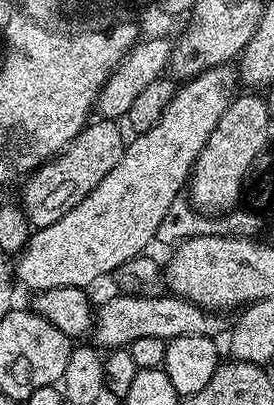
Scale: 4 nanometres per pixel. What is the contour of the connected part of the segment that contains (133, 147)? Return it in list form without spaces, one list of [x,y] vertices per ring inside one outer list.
[[[233,66],[213,67],[204,73],[195,75],[193,79],[187,79],[175,90],[172,101],[168,105],[168,109],[164,109],[164,113],[160,117],[160,121],[156,121],[156,125],[152,125],[152,129],[135,134],[134,140],[125,144],[120,161],[116,161],[116,169],[112,169],[112,173],[108,173],[108,177],[104,177],[104,181],[100,181],[100,185],[96,185],[96,189],[92,189],[92,193],[88,193],[88,197],[84,197],[84,201],[80,201],[80,205],[76,205],[76,209],[72,209],[68,213],[64,213],[64,217],[60,217],[60,221],[56,221],[47,227],[39,227],[31,234],[29,241],[25,247],[16,255],[16,279],[19,284],[22,283],[26,287],[31,287],[31,292],[37,293],[44,289],[58,289],[60,287],[81,287],[89,288],[89,283],[94,283],[97,279],[102,279],[105,275],[113,276],[118,267],[124,265],[129,259],[135,258],[143,254],[150,245],[155,242],[157,230],[160,221],[163,221],[164,215],[172,206],[178,196],[183,194],[184,188],[190,182],[190,172],[194,169],[194,163],[200,157],[200,149],[204,149],[204,145],[208,141],[208,137],[212,137],[212,129],[216,129],[216,121],[220,121],[220,117],[228,109],[230,100],[235,94],[234,79],[236,83],[236,71]]]

